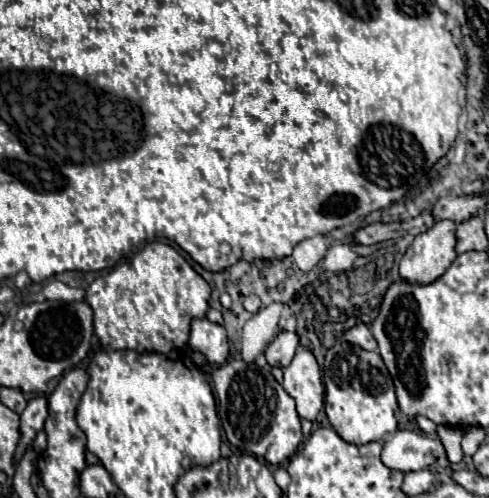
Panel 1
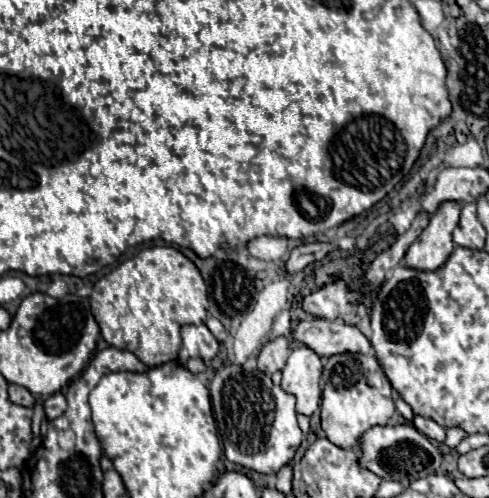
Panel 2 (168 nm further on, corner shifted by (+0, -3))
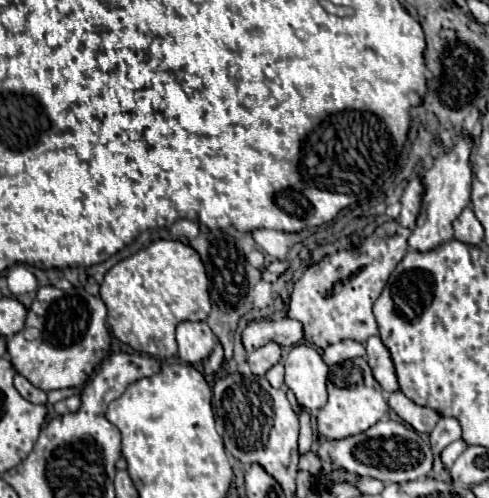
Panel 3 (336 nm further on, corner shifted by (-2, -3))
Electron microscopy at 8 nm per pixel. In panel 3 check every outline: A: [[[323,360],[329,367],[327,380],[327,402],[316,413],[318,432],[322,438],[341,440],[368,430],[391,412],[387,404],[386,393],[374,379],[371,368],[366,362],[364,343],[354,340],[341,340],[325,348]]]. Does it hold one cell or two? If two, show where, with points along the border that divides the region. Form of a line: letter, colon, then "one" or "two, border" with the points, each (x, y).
A: two, border (364, 357), (359, 356), (346, 359), (329, 367)

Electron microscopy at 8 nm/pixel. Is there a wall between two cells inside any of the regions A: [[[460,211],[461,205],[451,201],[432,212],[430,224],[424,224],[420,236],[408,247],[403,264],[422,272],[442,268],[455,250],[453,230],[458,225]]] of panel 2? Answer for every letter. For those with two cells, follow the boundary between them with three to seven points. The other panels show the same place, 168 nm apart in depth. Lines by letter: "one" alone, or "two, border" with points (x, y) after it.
A: one

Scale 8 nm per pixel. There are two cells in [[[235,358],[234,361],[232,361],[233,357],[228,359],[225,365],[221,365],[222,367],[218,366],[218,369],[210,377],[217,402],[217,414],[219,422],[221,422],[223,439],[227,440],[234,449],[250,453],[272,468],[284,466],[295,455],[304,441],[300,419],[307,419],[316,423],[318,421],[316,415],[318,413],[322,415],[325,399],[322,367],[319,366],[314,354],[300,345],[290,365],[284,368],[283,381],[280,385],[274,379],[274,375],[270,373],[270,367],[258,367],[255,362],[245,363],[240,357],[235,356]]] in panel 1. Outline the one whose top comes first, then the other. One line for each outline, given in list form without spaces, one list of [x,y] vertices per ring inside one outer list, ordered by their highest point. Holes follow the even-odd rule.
[[[300,345],[283,374],[281,385],[295,401],[300,418],[316,423],[316,415],[322,415],[325,388],[322,367],[314,354]]]
[[[235,356],[235,358],[234,361],[232,361],[233,357],[228,359],[225,365],[221,365],[222,367],[218,366],[210,377],[223,439],[227,440],[234,449],[250,453],[272,468],[284,466],[304,441],[300,426],[301,418],[296,412],[295,401],[285,391],[284,386],[274,379],[270,367],[258,367],[255,362],[245,363],[240,357]]]

